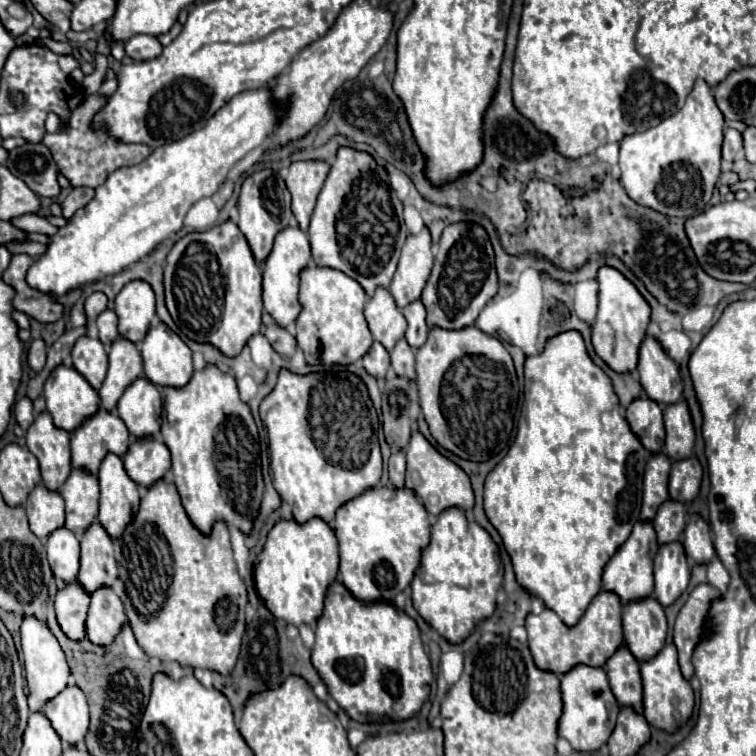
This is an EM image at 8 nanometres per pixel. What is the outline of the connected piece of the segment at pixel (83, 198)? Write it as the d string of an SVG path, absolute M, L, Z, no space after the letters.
M71 188L71 192L65 196L61 208L63 208L63 218L71 218L75 210L83 208L85 204L91 202L93 198L93 190L91 188Z

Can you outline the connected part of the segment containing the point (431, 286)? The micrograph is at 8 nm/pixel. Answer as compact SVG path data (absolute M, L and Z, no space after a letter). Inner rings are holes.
M469 222L449 224L437 244L435 264L421 296L427 308L427 324L451 330L471 326L483 306L497 294L497 288L495 254L487 230Z

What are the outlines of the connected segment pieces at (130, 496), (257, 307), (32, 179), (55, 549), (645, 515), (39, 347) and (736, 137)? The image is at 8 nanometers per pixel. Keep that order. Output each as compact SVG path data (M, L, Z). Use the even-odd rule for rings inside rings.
M107 454L103 458L97 478L101 488L97 520L105 526L111 538L121 538L125 526L133 520L139 508L139 486L129 480L117 454Z
M225 220L207 232L191 232L175 242L165 262L165 300L185 336L195 342L209 342L225 356L237 356L247 340L261 330L261 266L253 260L253 252L249 252L249 244L233 220Z
M25 144L9 152L5 166L21 178L35 194L45 198L57 198L57 164L51 158L49 148L43 144Z
M65 526L47 536L47 558L55 578L75 582L79 572L79 538Z
M663 452L653 454L649 458L647 470L645 470L645 484L643 484L641 520L653 520L661 502L665 498L669 498L669 494L667 494L669 470L671 470L671 460Z
M33 340L31 342L31 348L29 348L29 366L39 372L43 366L45 366L45 352L47 352L47 344L43 340Z
M735 128L725 130L725 140L723 140L723 160L735 160L735 156L743 150L743 138L741 132Z

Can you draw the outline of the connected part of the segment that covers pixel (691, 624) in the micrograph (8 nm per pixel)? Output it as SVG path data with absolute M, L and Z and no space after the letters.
M699 584L687 598L685 606L679 610L675 620L675 646L679 650L679 666L683 676L689 680L693 676L691 654L701 640L703 634L703 620L707 618L709 604L719 598L721 592L711 584Z

